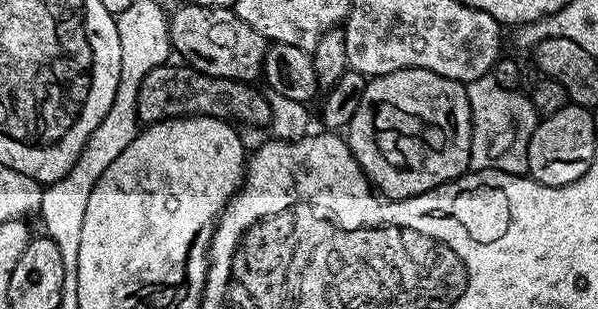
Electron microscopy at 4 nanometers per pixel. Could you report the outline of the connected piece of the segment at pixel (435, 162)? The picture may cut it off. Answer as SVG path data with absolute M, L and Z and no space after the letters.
M397 70L367 81L360 108L356 108L356 116L352 116L348 127L348 141L371 187L383 199L411 198L467 173L473 120L466 89L463 83L431 70Z

